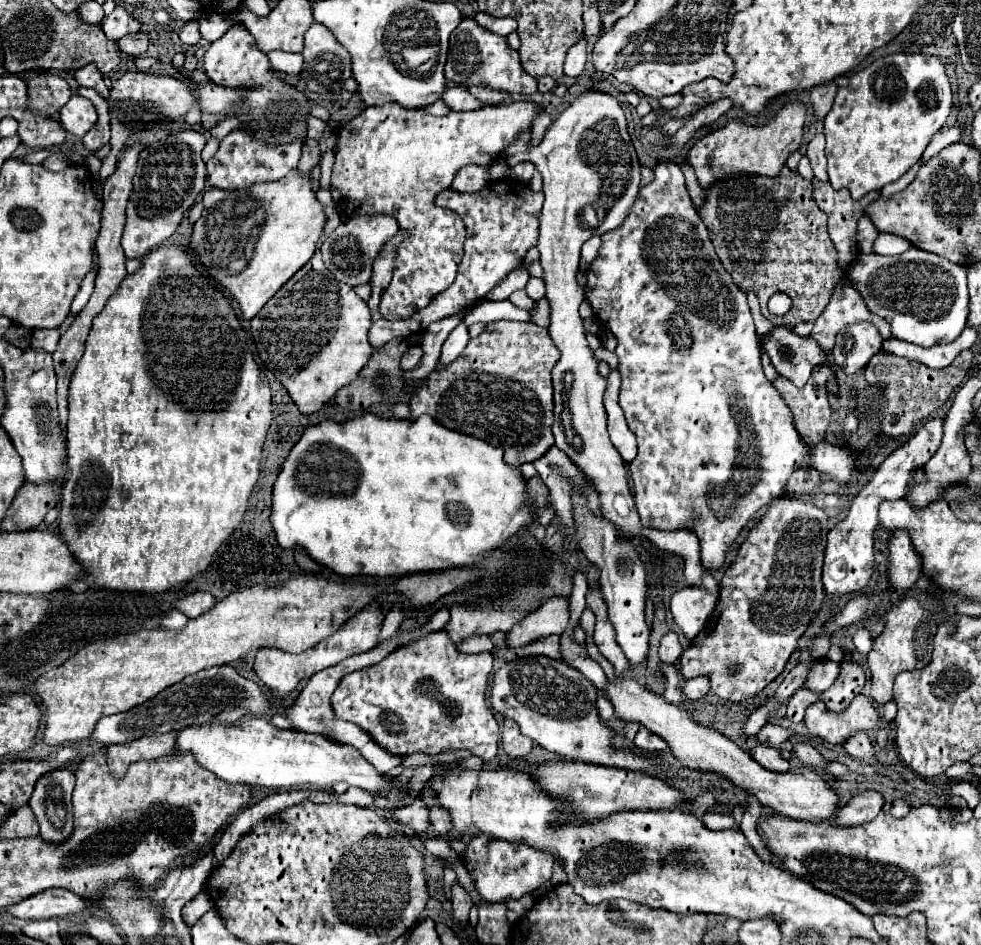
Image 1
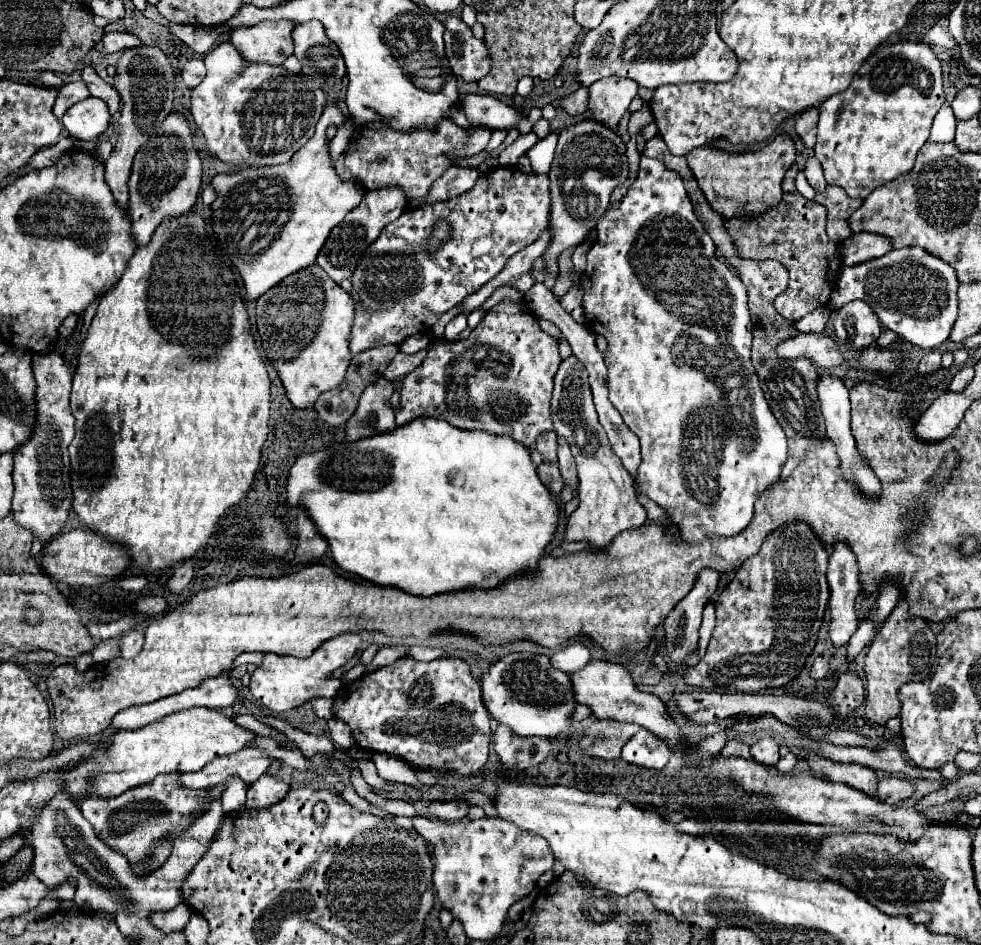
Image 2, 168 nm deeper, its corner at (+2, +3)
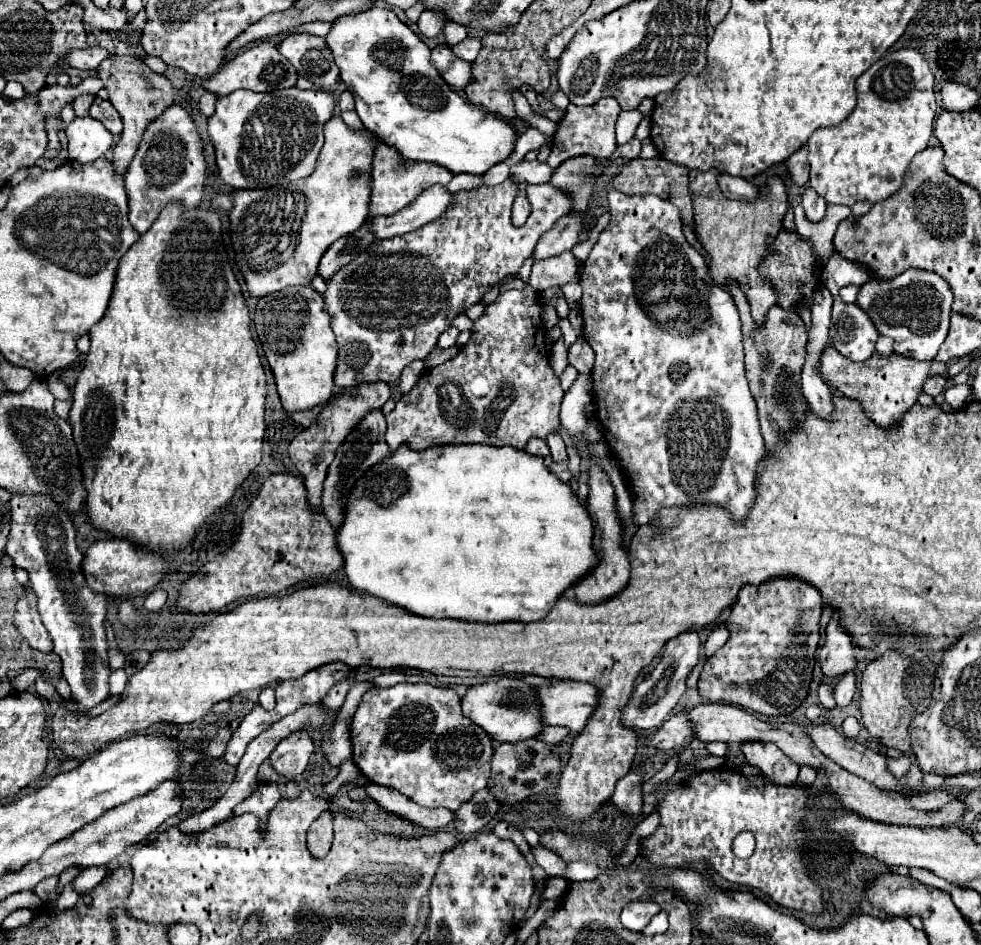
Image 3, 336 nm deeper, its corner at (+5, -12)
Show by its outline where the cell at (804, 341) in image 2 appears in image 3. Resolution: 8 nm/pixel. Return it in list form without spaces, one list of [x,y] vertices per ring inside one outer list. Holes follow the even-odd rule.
[[[829,345],[819,361],[819,373],[825,381],[829,381],[831,387],[837,387],[845,397],[859,399],[865,413],[879,425],[891,425],[901,419],[901,415],[917,403],[917,395],[921,393],[923,381],[931,375],[945,373],[947,365],[941,361],[929,361],[921,363],[917,359],[905,359],[903,355],[893,353],[889,359],[873,353],[871,359],[863,363],[853,363],[847,357],[843,357],[839,351],[835,351],[833,345]]]

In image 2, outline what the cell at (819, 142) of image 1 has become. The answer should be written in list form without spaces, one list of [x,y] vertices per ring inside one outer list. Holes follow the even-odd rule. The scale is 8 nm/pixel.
[[[814,156],[806,162],[804,174],[806,174],[808,184],[810,184],[816,192],[824,192],[824,190],[826,190],[826,180],[824,180],[824,176],[822,176],[822,168],[820,168],[820,164],[818,164],[818,160],[816,160]]]

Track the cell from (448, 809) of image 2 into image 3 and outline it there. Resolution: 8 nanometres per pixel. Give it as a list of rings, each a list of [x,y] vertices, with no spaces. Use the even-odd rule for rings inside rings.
[[[481,789],[473,795],[473,799],[463,803],[455,811],[455,829],[457,833],[469,837],[485,829],[485,825],[495,821],[497,815],[499,815],[497,799],[487,789]]]

